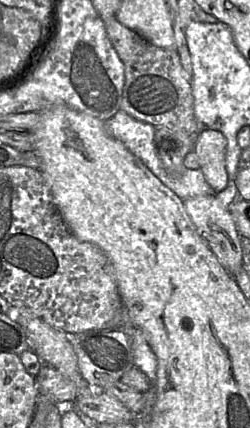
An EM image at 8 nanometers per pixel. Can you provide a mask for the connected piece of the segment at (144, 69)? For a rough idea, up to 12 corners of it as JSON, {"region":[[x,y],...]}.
{"region":[[116,17],[121,110],[195,142],[191,76]]}

